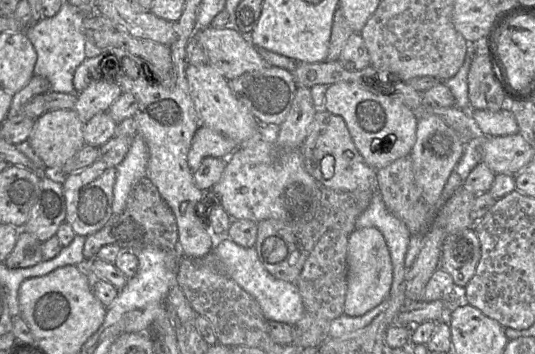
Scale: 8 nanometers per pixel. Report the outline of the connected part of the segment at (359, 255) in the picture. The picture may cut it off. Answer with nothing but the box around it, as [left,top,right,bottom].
[344,227,393,316]

